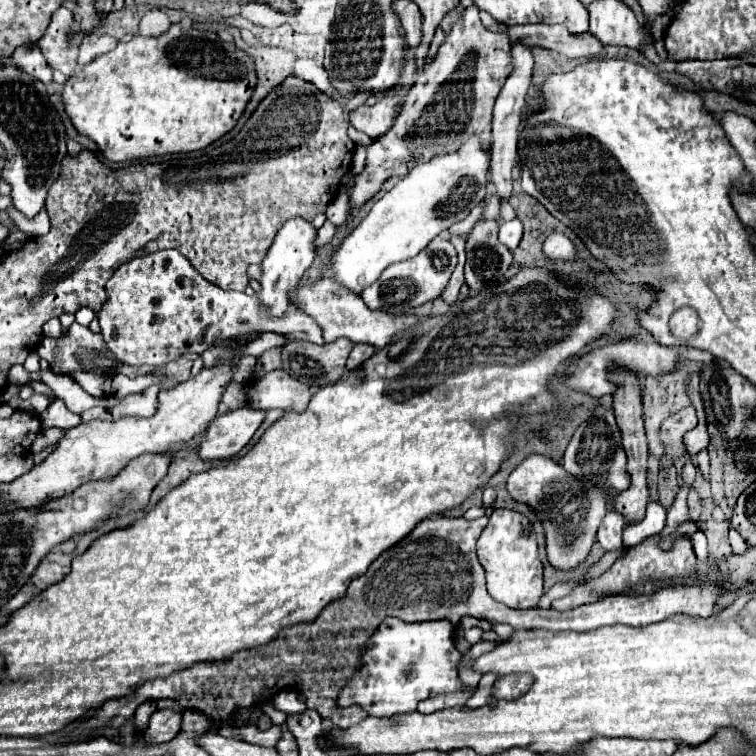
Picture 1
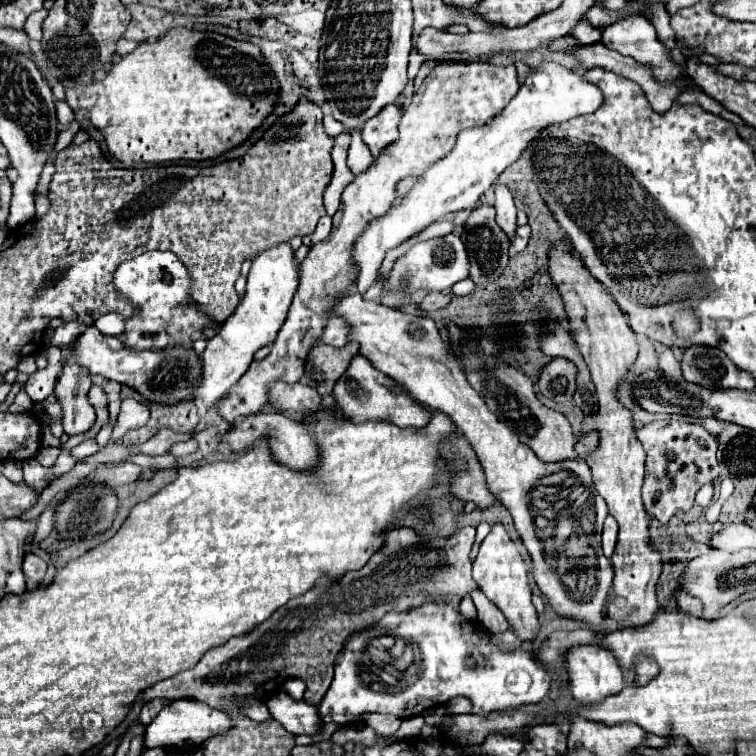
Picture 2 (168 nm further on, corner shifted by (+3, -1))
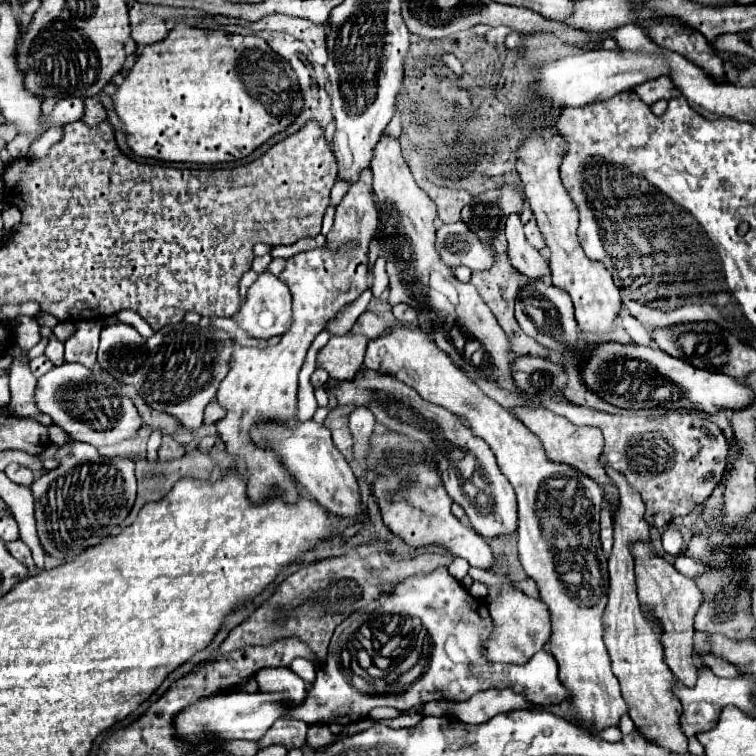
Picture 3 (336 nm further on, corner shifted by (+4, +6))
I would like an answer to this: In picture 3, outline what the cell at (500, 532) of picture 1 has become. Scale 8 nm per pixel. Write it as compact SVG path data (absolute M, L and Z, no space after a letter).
M470 567L468 576L488 586L486 602L488 602L490 618L494 622L494 634L490 634L490 638L486 640L486 646L484 646L486 658L490 658L492 662L504 662L504 664L526 664L550 640L548 608L540 600L530 598L520 590L512 588L512 580L506 574Z

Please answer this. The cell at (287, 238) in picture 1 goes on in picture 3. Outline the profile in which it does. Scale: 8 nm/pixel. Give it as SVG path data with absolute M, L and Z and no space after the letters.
M262 272L258 280L250 286L246 302L240 304L240 310L236 314L236 324L240 324L246 332L250 332L258 340L268 340L272 336L282 336L292 322L292 298L284 282L280 282L276 276Z

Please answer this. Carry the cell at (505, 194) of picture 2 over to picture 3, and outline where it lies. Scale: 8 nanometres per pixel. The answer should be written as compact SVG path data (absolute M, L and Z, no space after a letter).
M518 214L508 216L506 220L506 238L508 238L508 258L512 268L516 268L520 274L536 280L550 274L548 258L530 246L530 242L524 236L524 228Z

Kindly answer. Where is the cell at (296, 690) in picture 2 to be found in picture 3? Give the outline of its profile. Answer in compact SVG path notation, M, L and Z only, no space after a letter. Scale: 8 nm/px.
M296 658L290 666L304 682L314 682L314 676L316 676L316 664L310 662L310 660L304 660L304 658Z

